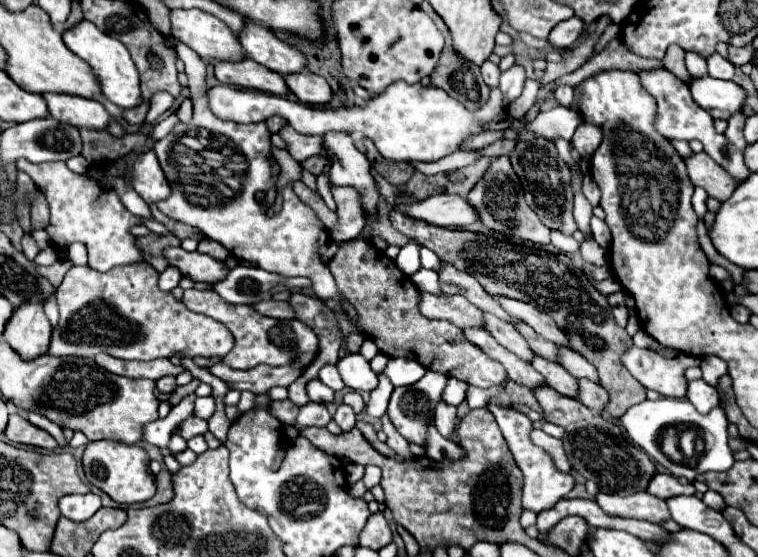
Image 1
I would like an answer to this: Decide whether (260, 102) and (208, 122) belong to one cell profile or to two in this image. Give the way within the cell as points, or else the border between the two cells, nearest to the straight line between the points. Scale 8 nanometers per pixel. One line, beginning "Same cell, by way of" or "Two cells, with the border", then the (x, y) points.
Two cells, with the border (209, 88), (208, 99), (210, 109), (221, 120), (241, 124), (266, 122)

